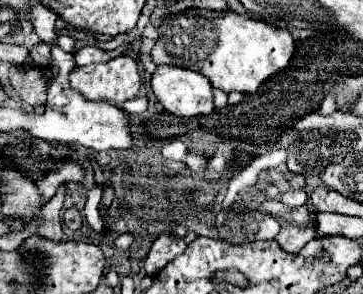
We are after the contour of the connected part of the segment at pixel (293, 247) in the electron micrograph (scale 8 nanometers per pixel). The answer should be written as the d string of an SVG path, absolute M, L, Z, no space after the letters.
M285 225L279 233L277 233L277 243L287 251L287 253L297 253L309 239L313 239L315 233L315 225L311 227L295 227L295 225Z

